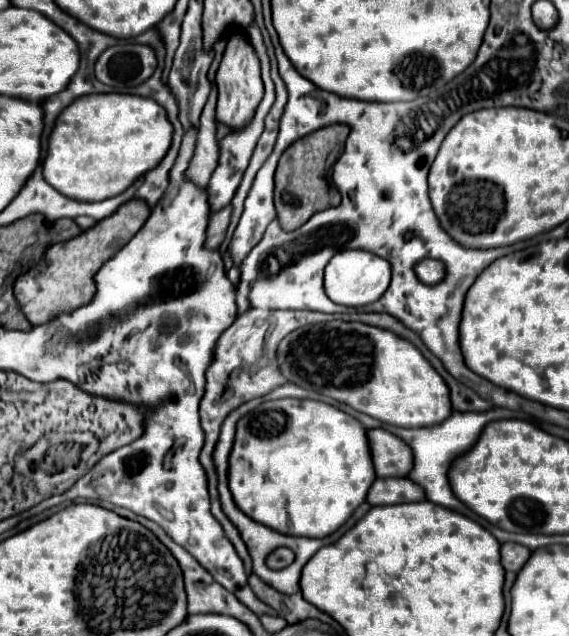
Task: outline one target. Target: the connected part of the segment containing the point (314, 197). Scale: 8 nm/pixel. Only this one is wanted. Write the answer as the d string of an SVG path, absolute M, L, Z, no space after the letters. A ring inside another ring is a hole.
M342 123L328 125L298 139L282 153L278 169L276 169L274 205L276 205L280 227L284 231L294 231L302 227L314 213L332 207L330 203L332 181L330 181L328 167L336 159L336 155L340 155L348 133L350 133L348 125L342 125Z

